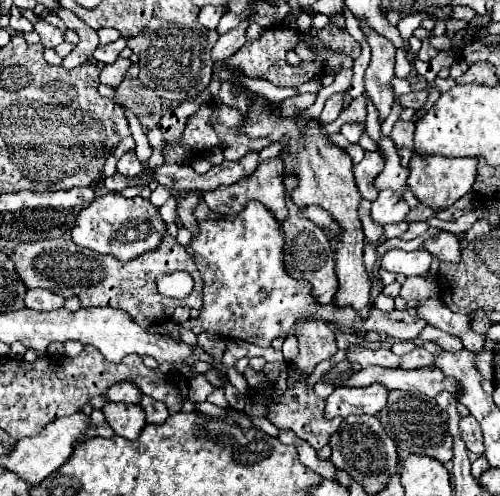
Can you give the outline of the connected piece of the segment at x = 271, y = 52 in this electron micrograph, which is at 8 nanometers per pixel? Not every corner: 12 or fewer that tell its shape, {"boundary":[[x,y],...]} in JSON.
{"boundary":[[266,29],[224,63],[246,77],[298,87],[322,69],[322,57],[286,63],[300,33]]}

